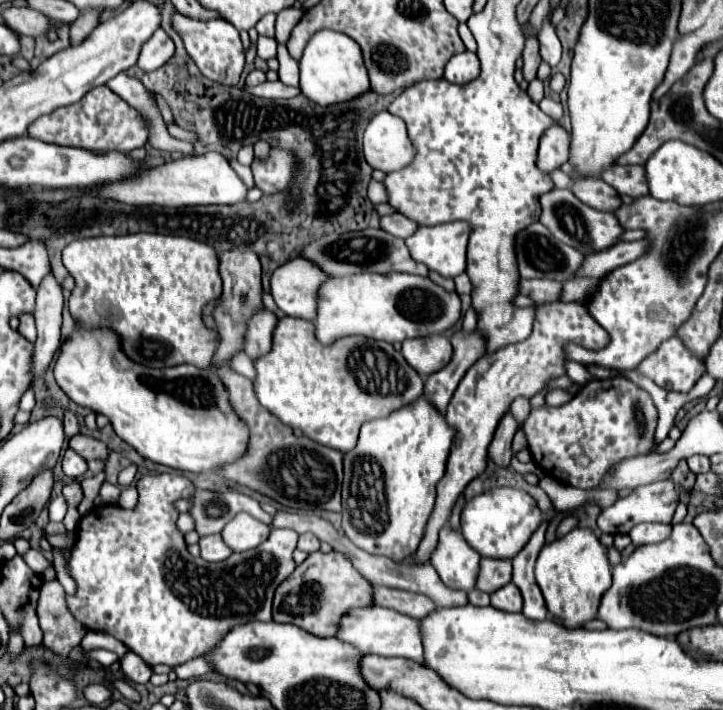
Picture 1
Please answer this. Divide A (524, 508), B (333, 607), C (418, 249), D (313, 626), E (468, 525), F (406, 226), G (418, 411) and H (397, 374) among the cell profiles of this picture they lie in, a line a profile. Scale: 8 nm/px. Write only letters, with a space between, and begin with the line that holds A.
A E
B D
C
F
G
H

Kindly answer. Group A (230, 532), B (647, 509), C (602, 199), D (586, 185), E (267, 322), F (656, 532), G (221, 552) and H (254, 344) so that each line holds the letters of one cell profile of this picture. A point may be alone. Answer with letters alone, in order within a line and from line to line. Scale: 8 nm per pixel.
A
B
C D
E H
F
G

